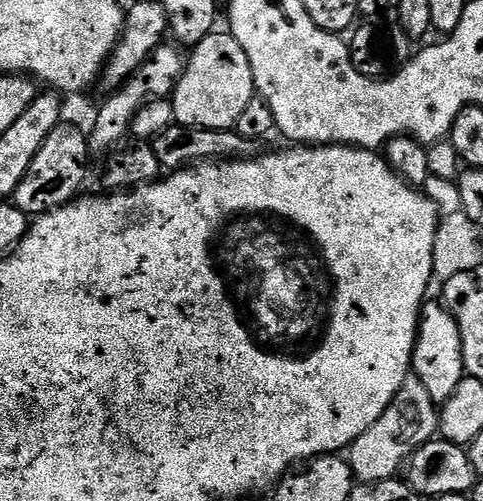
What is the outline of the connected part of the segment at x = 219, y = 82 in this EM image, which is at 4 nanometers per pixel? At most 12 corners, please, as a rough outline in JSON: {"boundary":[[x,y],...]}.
{"boundary":[[232,33],[192,46],[175,122],[231,129],[254,96]]}

